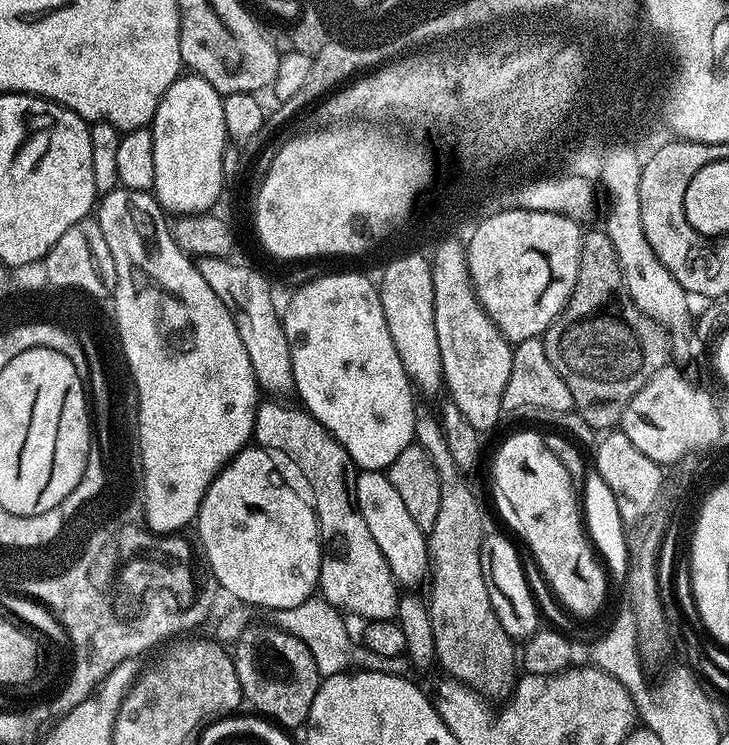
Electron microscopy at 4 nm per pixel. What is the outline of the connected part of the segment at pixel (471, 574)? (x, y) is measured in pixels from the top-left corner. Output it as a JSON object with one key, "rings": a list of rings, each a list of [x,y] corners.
{"rings":[[[417,407],[414,440],[426,450],[426,454],[430,454],[430,462],[434,462],[434,470],[438,470],[438,487],[442,490],[438,519],[427,533],[432,585],[426,593],[426,603],[433,627],[435,659],[448,671],[445,673],[449,677],[461,680],[489,697],[507,697],[518,679],[518,648],[506,630],[502,630],[502,622],[498,622],[498,614],[494,614],[490,602],[482,558],[486,529],[480,500],[468,481],[469,477],[450,455],[444,428],[435,411]]]}

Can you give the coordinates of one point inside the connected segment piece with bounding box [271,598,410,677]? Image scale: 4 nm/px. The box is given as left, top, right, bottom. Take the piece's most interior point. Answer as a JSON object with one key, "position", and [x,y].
{"position":[316,622]}

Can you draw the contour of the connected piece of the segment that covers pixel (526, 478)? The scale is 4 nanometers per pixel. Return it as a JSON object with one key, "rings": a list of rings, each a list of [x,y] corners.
{"rings":[[[516,432],[501,442],[492,460],[492,496],[496,499],[501,518],[524,539],[523,543],[532,551],[541,574],[560,604],[576,618],[594,615],[608,596],[610,580],[585,531],[577,485],[572,483],[570,474],[566,474],[566,466],[562,466],[562,462],[550,454],[541,433]]]}

